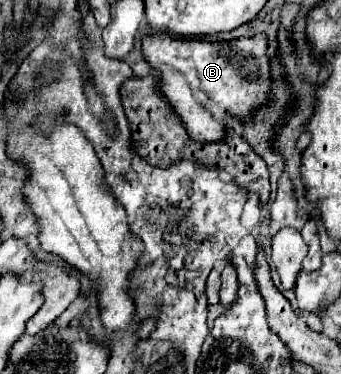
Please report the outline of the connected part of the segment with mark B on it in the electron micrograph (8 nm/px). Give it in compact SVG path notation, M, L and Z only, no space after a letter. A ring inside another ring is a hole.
M156 33L152 37L142 39L142 51L148 63L160 71L160 91L176 109L178 117L186 125L190 137L194 141L218 141L226 131L224 117L248 117L256 107L266 103L266 93L270 89L270 69L266 59L266 37L244 37L222 43L208 41L188 41L188 39L172 39L168 33Z

